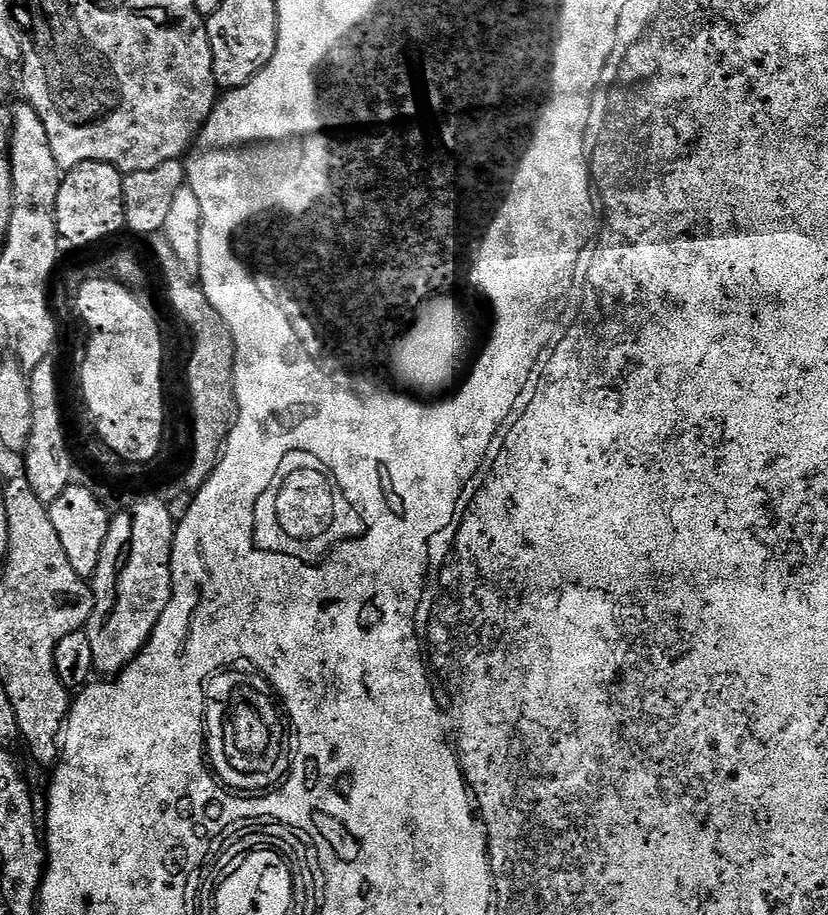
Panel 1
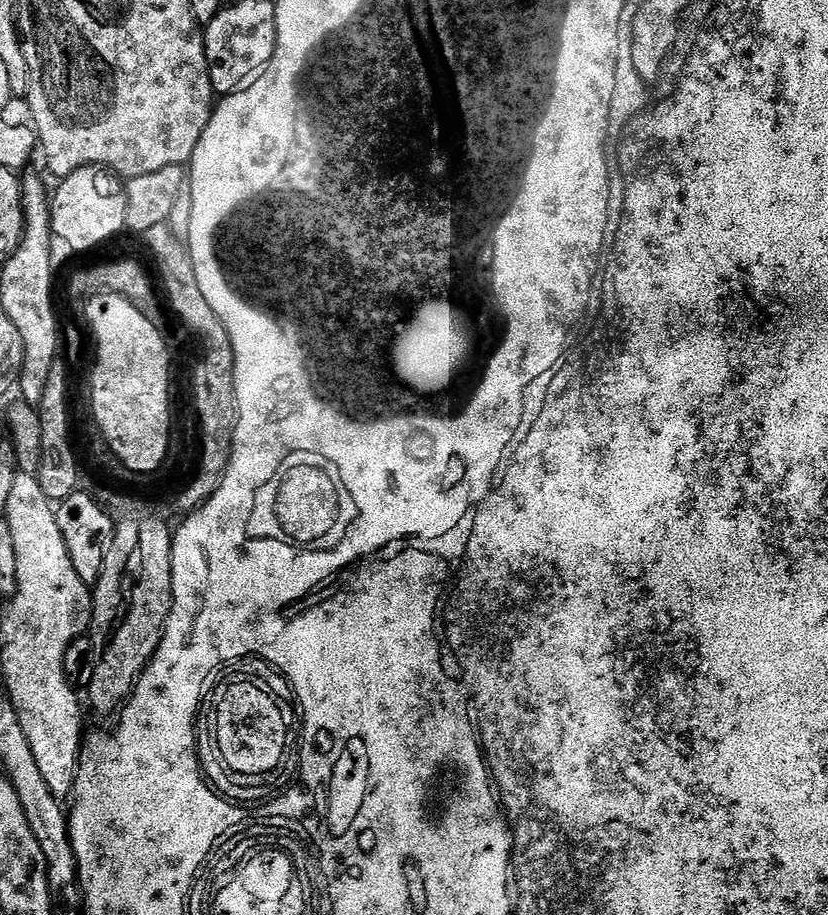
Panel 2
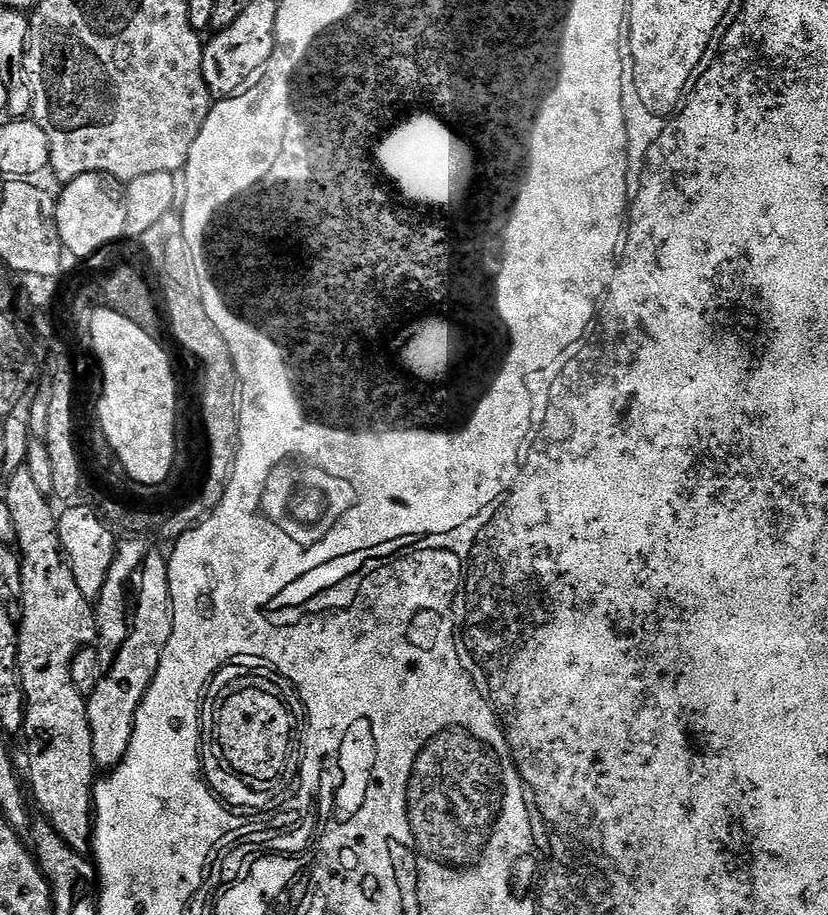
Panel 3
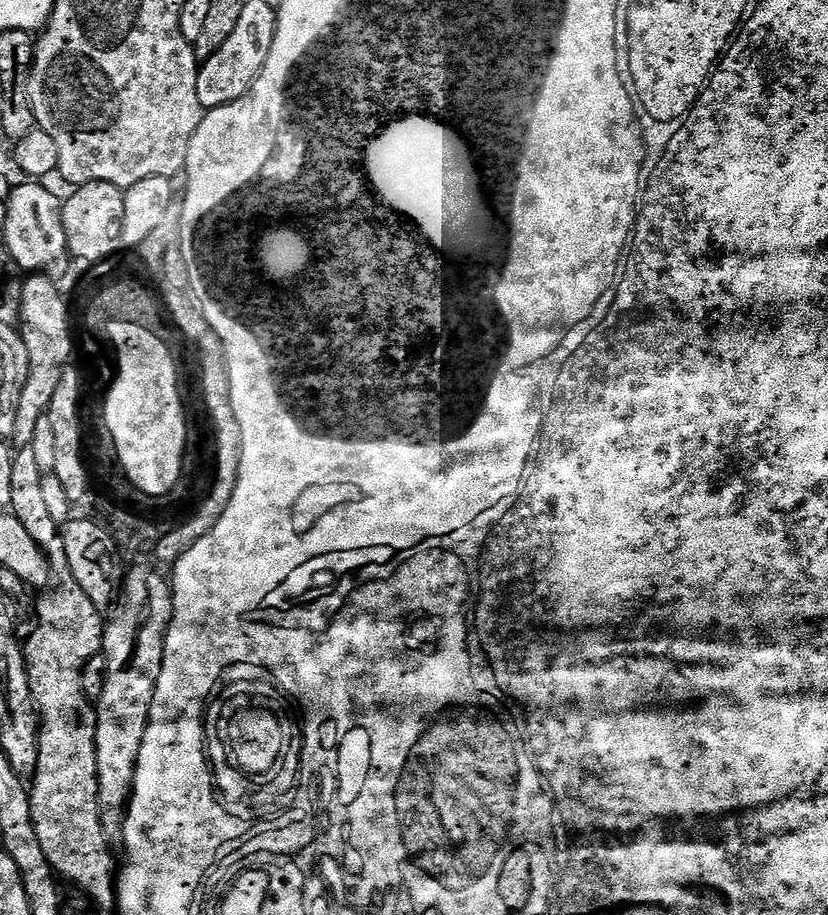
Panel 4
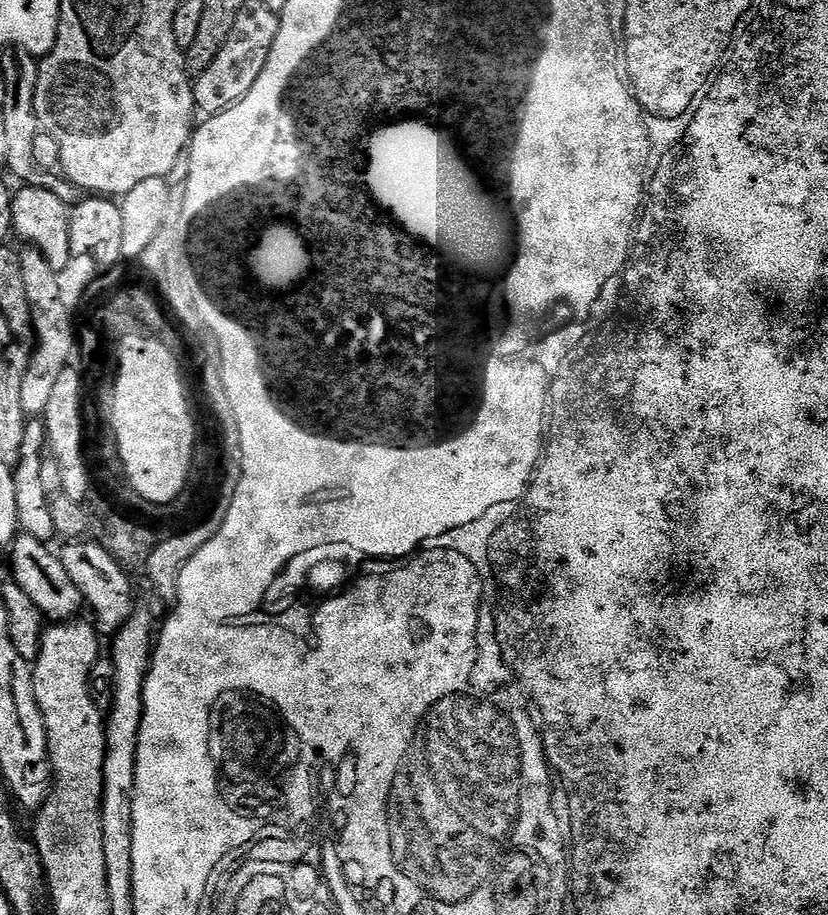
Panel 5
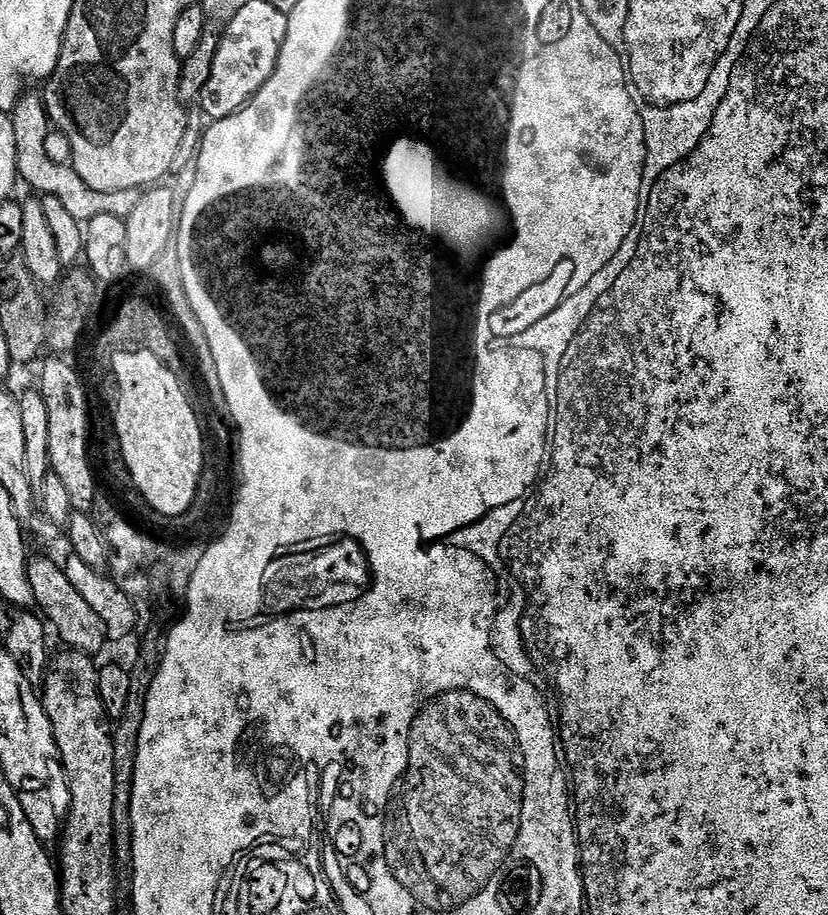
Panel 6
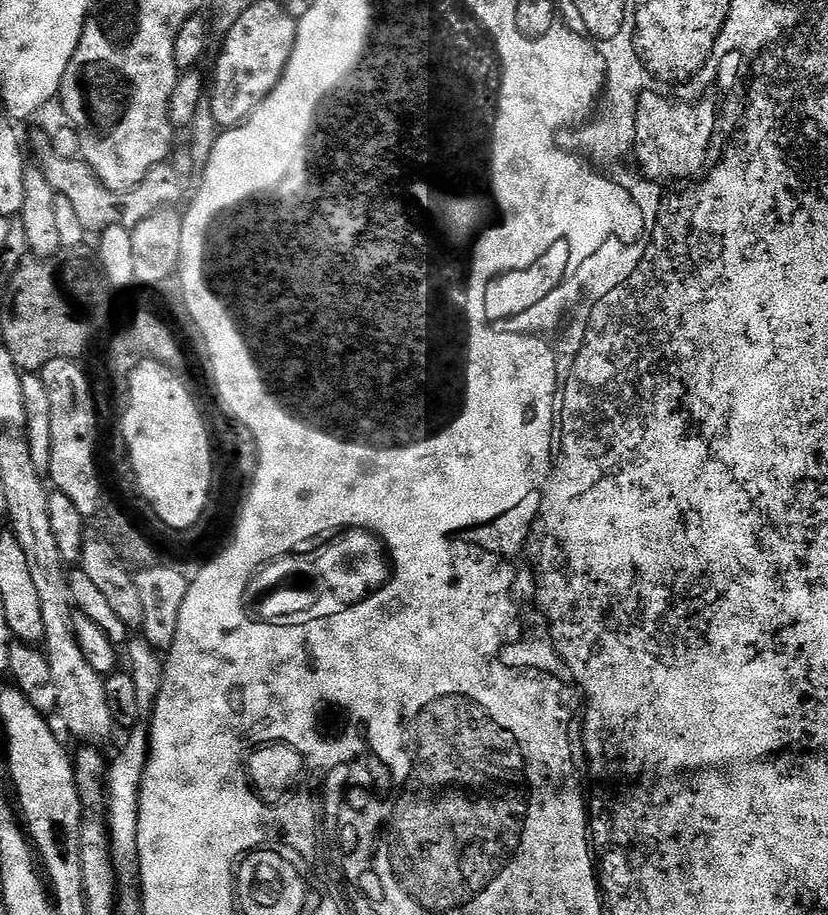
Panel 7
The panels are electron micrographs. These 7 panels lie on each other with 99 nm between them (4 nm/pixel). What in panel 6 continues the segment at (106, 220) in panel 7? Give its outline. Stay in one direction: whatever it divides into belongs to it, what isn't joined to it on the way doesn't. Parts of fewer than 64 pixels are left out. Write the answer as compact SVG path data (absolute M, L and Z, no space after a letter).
M25 91L16 103L16 108L11 112L12 125L14 126L14 146L16 147L16 174L21 181L24 180L33 188L33 193L41 197L53 196L62 202L62 207L70 215L81 222L98 218L98 214L114 214L115 216L128 217L134 206L140 201L141 193L137 190L125 192L95 192L82 182L75 168L62 164L55 164L46 154L46 134L50 130L48 111L44 105L43 95L39 91Z

